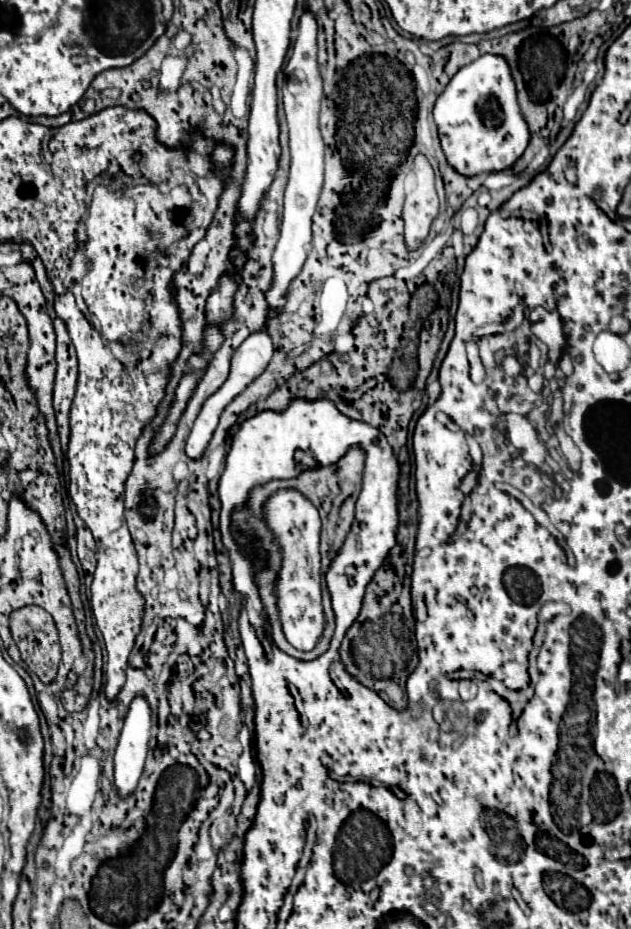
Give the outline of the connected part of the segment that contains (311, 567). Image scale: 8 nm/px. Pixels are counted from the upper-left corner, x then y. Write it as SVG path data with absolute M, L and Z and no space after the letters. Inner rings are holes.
M279 490L267 502L267 518L271 530L277 534L279 544L283 546L283 568L277 580L277 596L281 610L283 632L297 650L311 652L323 636L325 614L319 604L321 596L321 556L319 556L319 532L321 520L317 508L297 490Z

